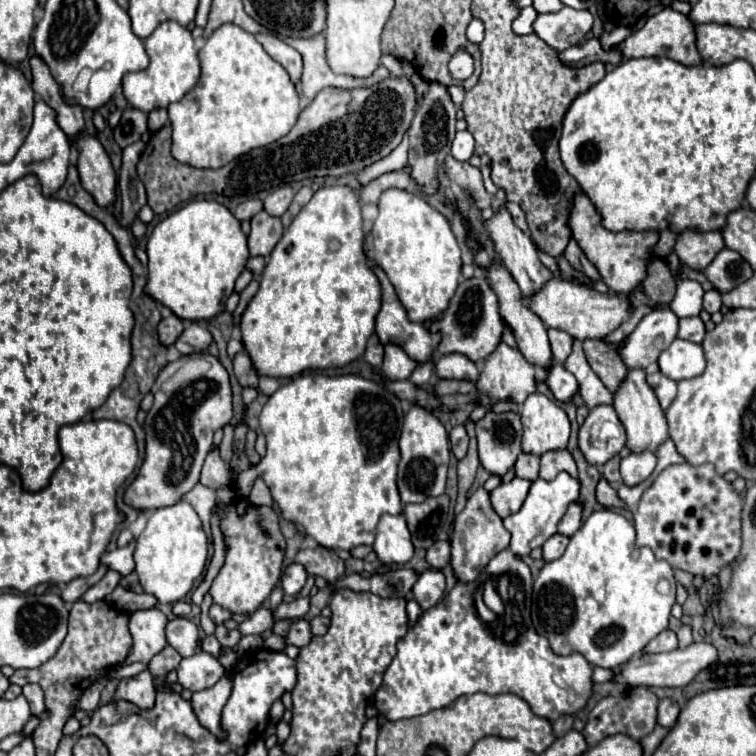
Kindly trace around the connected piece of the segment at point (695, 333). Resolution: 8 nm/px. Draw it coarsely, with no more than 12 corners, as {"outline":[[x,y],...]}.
{"outline":[[700,316],[680,318],[678,338],[700,344],[704,322]]}

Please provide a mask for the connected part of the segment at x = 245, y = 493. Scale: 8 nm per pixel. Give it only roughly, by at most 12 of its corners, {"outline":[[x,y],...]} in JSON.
{"outline":[[300,374],[260,412],[260,476],[320,546],[400,514],[404,412],[362,376]]}

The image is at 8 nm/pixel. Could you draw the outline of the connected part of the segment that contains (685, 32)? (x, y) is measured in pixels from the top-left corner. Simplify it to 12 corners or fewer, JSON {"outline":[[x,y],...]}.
{"outline":[[672,8],[650,16],[614,48],[622,60],[702,62],[694,24]]}

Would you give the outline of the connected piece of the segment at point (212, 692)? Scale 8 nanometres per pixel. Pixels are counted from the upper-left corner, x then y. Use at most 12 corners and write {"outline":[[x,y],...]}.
{"outline":[[230,676],[192,696],[200,724],[226,740],[222,708],[232,692]]}

